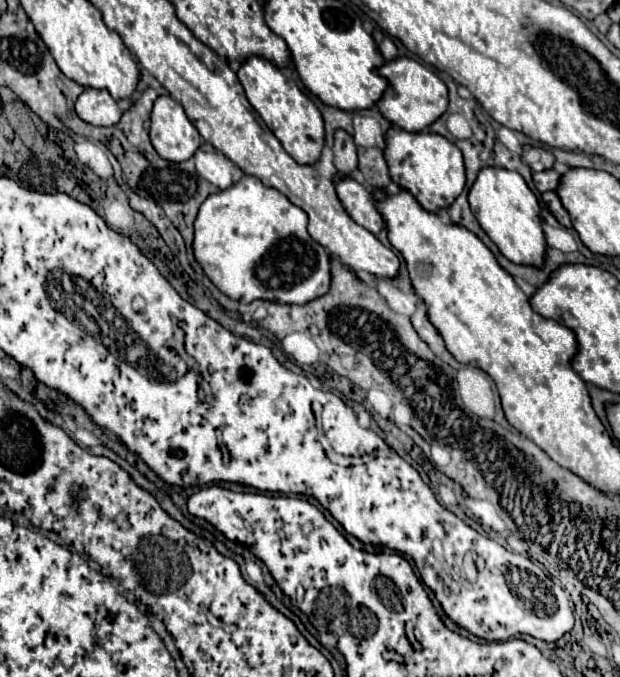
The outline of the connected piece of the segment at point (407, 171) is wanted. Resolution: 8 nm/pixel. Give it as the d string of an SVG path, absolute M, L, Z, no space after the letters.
M393 126L387 136L387 148L385 148L385 158L389 164L389 174L391 180L411 192L415 200L429 212L437 212L443 208L449 208L455 198L463 192L467 176L465 176L465 164L463 164L463 154L461 150L449 142L447 138L439 134L413 134L405 132L397 126Z

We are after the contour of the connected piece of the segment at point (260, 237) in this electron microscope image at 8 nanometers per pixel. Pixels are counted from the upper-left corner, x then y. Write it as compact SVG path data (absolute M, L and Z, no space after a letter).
M243 176L237 184L211 194L201 204L195 220L193 250L207 278L237 302L271 300L283 304L305 304L325 294L329 288L329 256L323 246L307 234L307 214L255 176Z

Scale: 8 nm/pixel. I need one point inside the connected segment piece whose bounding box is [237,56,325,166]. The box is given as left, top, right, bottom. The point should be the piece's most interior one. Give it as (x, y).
(289, 114)

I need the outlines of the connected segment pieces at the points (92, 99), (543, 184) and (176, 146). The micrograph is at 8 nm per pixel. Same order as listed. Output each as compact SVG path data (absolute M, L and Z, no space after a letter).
M87 88L75 102L75 112L81 120L93 126L113 126L121 118L121 108L107 90Z
M545 170L545 172L535 172L533 174L533 182L535 182L535 188L539 192L549 192L549 190L557 190L559 188L559 182L561 182L561 174L557 170Z
M159 96L155 100L155 106L153 106L153 112L151 112L151 132L149 132L149 136L151 136L155 150L165 160L189 160L193 156L193 152L197 152L197 148L201 146L201 136L199 136L197 128L187 118L183 106L177 100L173 100L171 96Z

